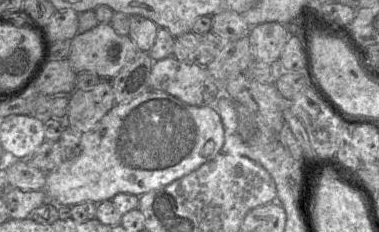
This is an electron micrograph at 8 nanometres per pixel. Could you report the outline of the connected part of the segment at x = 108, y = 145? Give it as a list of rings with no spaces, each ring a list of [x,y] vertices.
[[[149,90],[148,92],[136,97],[129,103],[116,104],[107,114],[104,115],[104,117],[93,129],[89,130],[88,132],[84,132],[82,134],[80,154],[72,160],[65,160],[56,169],[47,173],[46,183],[43,190],[47,195],[47,200],[52,201],[59,206],[72,206],[86,202],[100,203],[106,200],[111,200],[118,193],[127,193],[139,197],[144,193],[164,187],[165,185],[193,172],[203,164],[213,160],[221,153],[223,144],[223,123],[219,113],[213,106],[193,106],[186,104],[185,102],[165,92]]]

